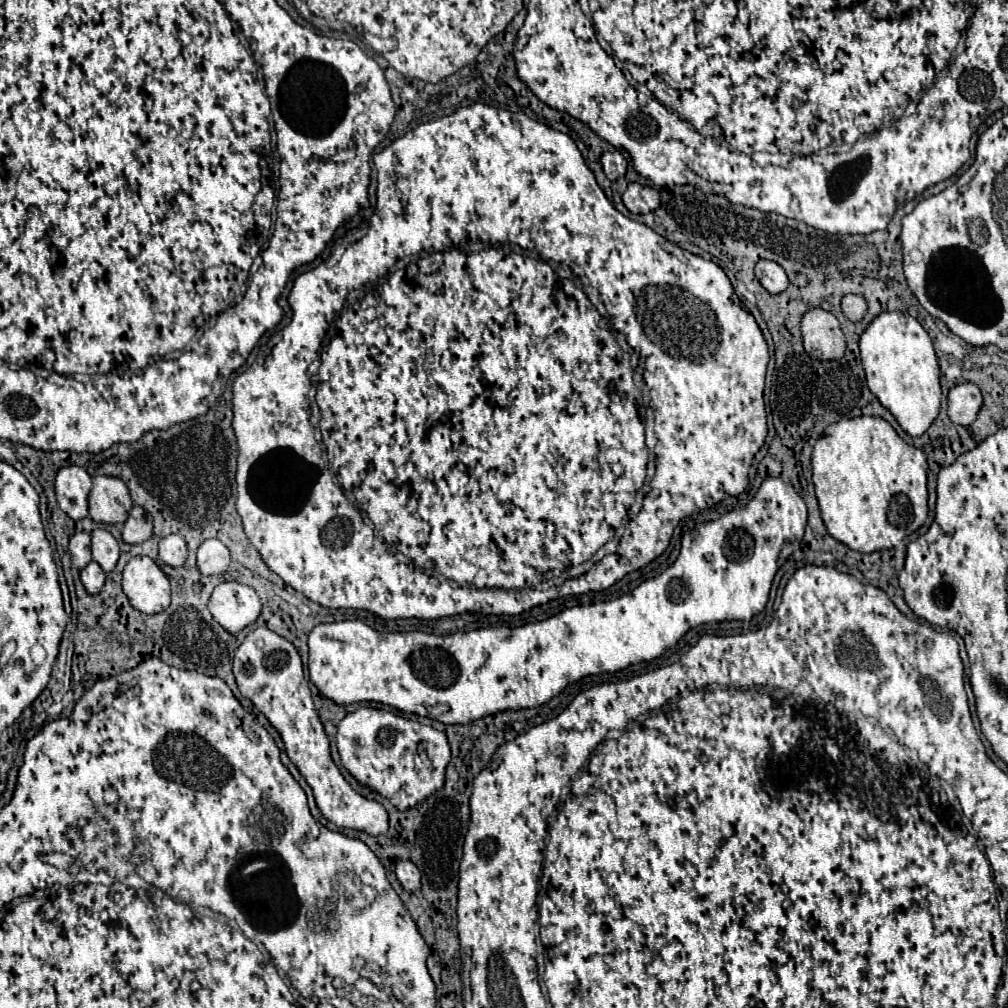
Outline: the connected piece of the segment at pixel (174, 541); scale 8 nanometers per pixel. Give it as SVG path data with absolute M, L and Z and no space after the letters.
M168 535L158 545L160 559L170 567L180 567L186 561L186 541L180 535Z

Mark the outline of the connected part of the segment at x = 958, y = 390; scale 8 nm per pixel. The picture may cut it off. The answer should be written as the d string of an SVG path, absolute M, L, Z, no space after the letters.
M974 383L954 385L948 393L948 417L956 425L970 425L982 407L982 393Z

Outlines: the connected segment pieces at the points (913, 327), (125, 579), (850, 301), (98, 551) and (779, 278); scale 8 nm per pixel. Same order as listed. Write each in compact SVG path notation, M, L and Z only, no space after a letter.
M888 311L878 315L860 337L860 357L868 389L878 397L904 433L920 437L938 417L940 411L940 369L932 339L924 327L910 315Z
M146 555L134 557L122 571L122 587L134 609L156 615L170 605L170 581Z
M846 295L842 299L842 311L844 311L846 319L850 319L850 321L856 323L856 321L864 319L868 307L866 307L864 297L860 297L860 295Z
M96 527L92 531L92 559L106 571L114 571L116 563L120 557L120 547L118 541L112 537L110 531Z
M762 259L756 263L756 277L762 283L762 287L774 295L782 293L790 285L784 269L778 263L768 261L768 259Z

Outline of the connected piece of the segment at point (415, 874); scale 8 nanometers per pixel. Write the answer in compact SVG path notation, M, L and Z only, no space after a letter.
M398 861L396 863L396 877L406 891L420 891L420 871L412 861Z

